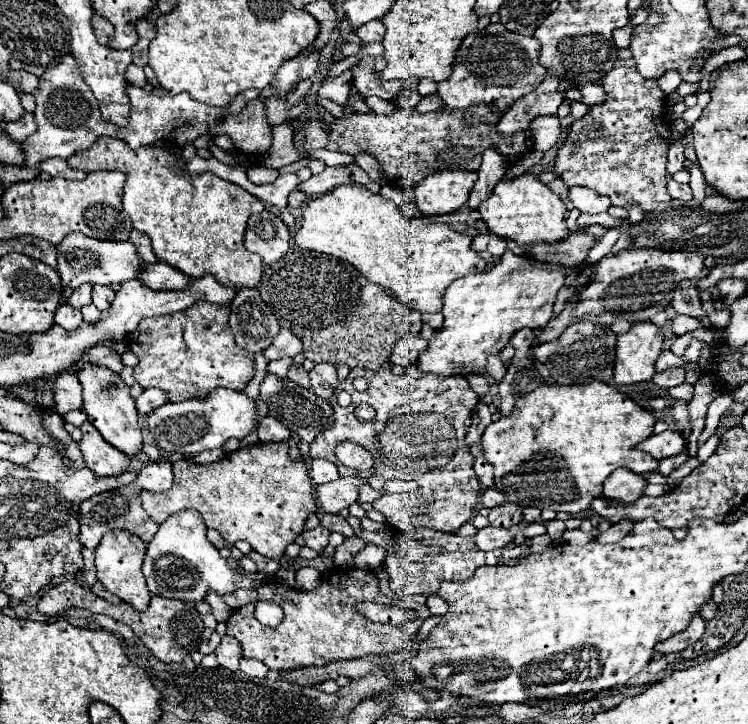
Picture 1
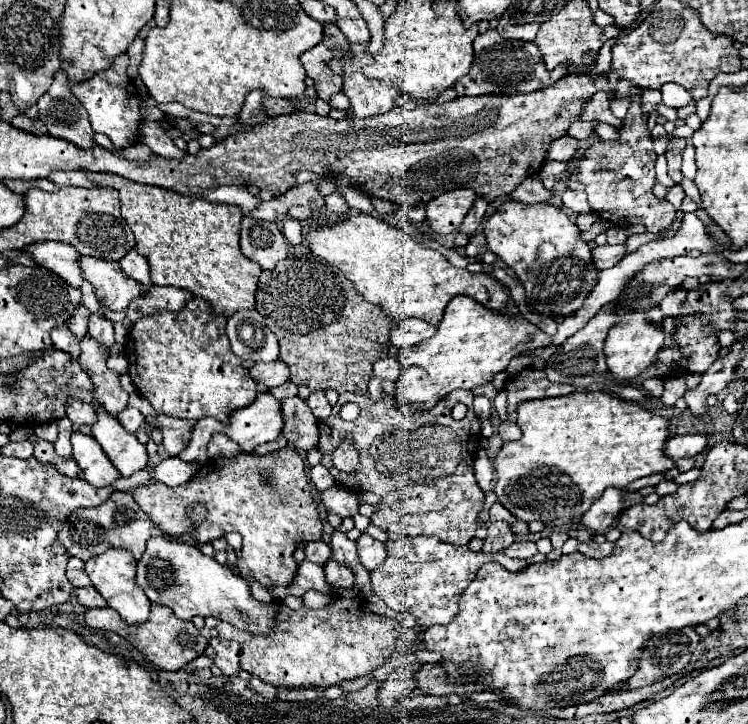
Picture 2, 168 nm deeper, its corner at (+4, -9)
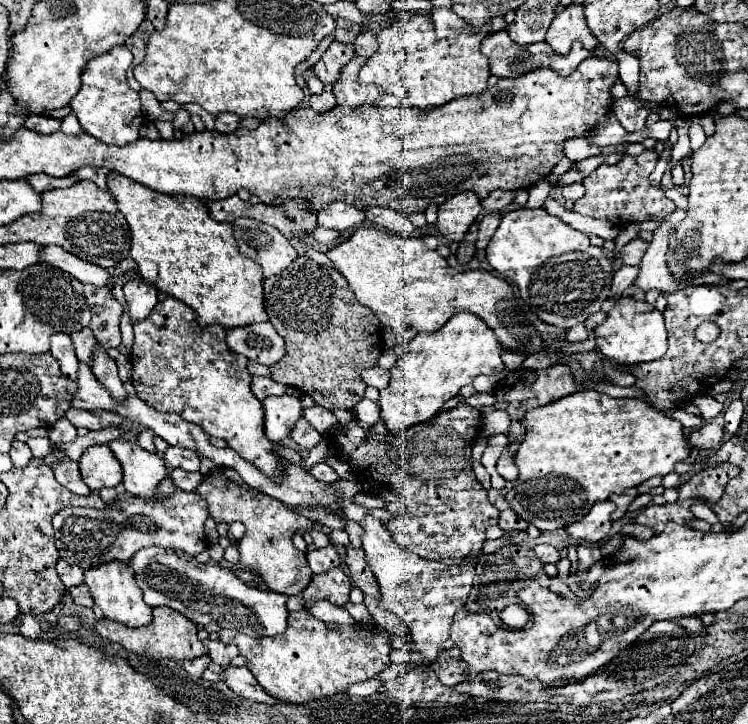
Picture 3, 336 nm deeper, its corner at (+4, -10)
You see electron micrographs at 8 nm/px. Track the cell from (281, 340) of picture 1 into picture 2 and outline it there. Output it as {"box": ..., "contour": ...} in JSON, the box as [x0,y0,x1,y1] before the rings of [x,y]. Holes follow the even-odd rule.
{"box":[249,359,289,389],"contour":[[[281,359],[271,361],[271,363],[255,363],[249,369],[249,373],[255,381],[263,381],[269,389],[273,389],[289,379],[289,367]]]}

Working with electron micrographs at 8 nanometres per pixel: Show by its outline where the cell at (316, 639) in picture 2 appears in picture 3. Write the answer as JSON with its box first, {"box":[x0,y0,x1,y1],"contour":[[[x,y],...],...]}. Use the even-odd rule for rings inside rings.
{"box":[221,610,389,704],"contour":[[[307,610],[291,612],[289,626],[279,636],[251,638],[237,630],[221,630],[221,642],[235,644],[239,654],[247,658],[245,668],[257,678],[261,688],[287,704],[305,704],[319,698],[329,698],[345,692],[355,682],[365,682],[383,672],[389,662],[389,634],[373,634],[373,626],[341,626],[327,630],[325,622],[311,616]]]}

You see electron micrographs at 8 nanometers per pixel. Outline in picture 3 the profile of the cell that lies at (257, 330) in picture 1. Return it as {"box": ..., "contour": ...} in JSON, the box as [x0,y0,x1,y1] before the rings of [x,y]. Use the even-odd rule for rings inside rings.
{"box":[227,322,287,366],"contour":[[[271,322],[227,330],[227,344],[233,352],[265,366],[273,366],[287,354],[285,340],[275,332]]]}

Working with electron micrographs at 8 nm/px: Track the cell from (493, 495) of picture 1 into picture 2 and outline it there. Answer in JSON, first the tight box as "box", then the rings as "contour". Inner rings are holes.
{"box":[491,503,517,523],"contour":[[[493,503],[493,505],[491,505],[491,521],[507,521],[507,523],[515,523],[517,519],[515,519],[501,503]]]}

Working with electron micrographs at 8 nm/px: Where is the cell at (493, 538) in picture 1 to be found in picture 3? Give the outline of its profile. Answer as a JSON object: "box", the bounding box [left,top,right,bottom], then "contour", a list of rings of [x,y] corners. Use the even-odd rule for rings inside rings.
{"box":[535,544,561,564],"contour":[[[541,544],[541,546],[535,546],[535,554],[541,562],[547,562],[547,564],[557,564],[561,560],[559,556],[559,550],[549,546],[549,544]]]}

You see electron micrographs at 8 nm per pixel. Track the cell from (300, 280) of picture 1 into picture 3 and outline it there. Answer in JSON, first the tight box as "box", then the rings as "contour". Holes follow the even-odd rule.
{"box":[265,256,383,410],"contour":[[[299,256],[283,274],[265,278],[265,310],[287,344],[287,356],[271,366],[271,378],[309,394],[317,406],[353,410],[367,388],[359,372],[377,366],[383,340],[379,320],[357,302],[345,278],[335,268]]]}

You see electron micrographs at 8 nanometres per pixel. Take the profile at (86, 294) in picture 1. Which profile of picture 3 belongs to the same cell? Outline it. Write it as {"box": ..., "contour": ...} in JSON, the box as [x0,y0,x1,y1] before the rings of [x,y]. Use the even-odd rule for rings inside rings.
{"box":[71,328,97,366],"contour":[[[91,328],[81,330],[79,334],[73,334],[73,336],[71,336],[71,340],[73,340],[75,354],[77,354],[79,362],[83,362],[83,364],[91,366],[91,362],[93,362],[93,350],[95,350],[95,346],[97,346],[97,340],[95,340],[95,336],[93,336]]]}

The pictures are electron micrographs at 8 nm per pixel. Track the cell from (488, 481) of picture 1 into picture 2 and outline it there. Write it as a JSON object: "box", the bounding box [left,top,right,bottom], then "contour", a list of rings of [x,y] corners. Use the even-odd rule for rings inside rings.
{"box":[475,451,493,491],"contour":[[[479,451],[475,457],[475,479],[481,491],[489,491],[493,485],[493,465],[483,451]]]}

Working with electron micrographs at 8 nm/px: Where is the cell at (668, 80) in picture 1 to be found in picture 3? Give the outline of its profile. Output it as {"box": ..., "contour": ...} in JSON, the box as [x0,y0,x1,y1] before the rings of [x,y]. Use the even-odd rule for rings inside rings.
{"box":[613,96,651,132],"contour":[[[625,96],[613,104],[613,114],[617,116],[617,120],[627,132],[635,132],[643,128],[649,112],[651,112],[649,108],[641,108],[639,102],[631,96]]]}

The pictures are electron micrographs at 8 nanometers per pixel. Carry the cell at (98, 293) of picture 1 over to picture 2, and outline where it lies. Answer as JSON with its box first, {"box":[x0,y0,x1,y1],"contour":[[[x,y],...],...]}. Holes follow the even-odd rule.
{"box":[89,313,115,345],"contour":[[[93,313],[91,317],[89,317],[89,335],[91,337],[95,337],[97,341],[101,341],[103,345],[113,345],[113,337],[115,337],[115,333],[113,333],[113,323],[109,321],[109,319],[105,319],[103,315],[99,315],[99,313]]]}

